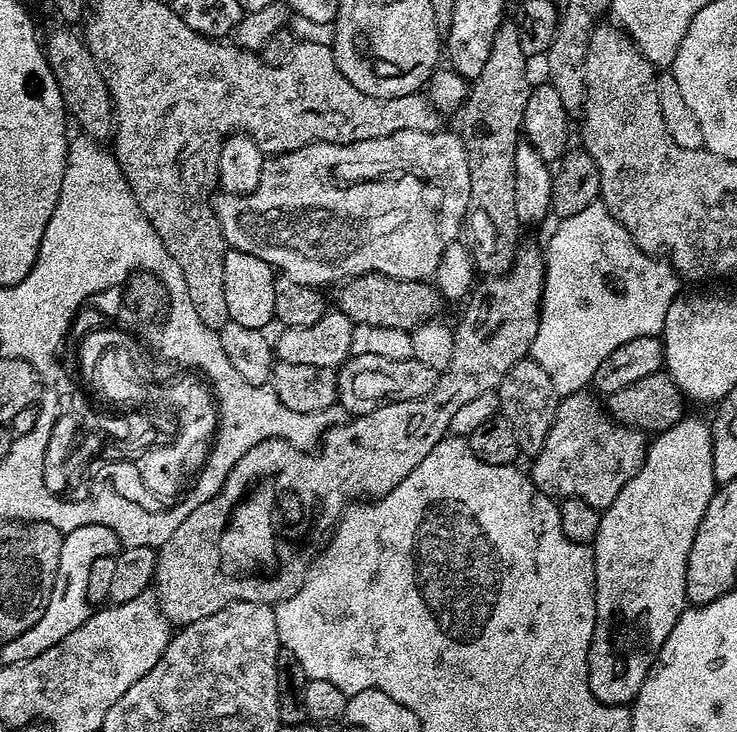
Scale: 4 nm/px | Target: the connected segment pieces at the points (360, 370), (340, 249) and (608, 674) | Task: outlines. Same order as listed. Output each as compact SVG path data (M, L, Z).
M366 352L353 355L347 362L340 364L336 385L338 397L341 401L353 400L354 403L379 406L394 400L413 400L422 398L434 390L438 379L438 372L422 362L409 358L395 360L382 358L382 354Z
M436 131L436 140L428 140L428 156L432 156L432 176L436 180L416 180L416 176L404 176L404 180L394 182L394 176L390 176L390 182L381 184L366 184L361 188L331 188L327 182L322 182L316 172L312 172L312 160L308 160L308 152L282 152L265 159L264 169L261 170L261 178L258 179L257 188L248 195L238 193L228 193L221 191L220 197L215 197L214 207L216 217L220 223L220 228L224 231L225 241L235 251L249 252L258 258L262 258L266 263L271 264L273 269L279 270L283 275L294 278L294 282L311 284L313 286L325 286L324 284L335 285L343 282L349 276L361 276L367 272L378 272L383 276L398 278L399 280L423 280L427 281L433 275L443 251L452 244L466 224L468 215L468 199L470 198L470 170L468 169L468 155L464 149L464 141L460 139L455 131Z
M688 414L677 420L665 432L659 433L653 440L656 441L653 444L651 441L647 445L644 453L644 464L638 470L638 474L634 474L634 478L630 478L630 482L626 482L626 486L622 486L618 498L614 498L614 502L609 508L603 509L598 534L590 545L592 557L594 558L594 574L596 575L596 625L594 626L594 638L590 642L590 654L588 655L588 685L594 694L594 698L598 698L604 704L631 705L642 686L642 682L648 677L652 664L656 661L656 655L662 646L662 642L666 642L670 630L674 630L678 618L684 612L688 600L686 594L686 566L688 565L690 546L694 542L694 534L706 514L706 506L710 506L710 498L716 493L718 487L712 469L712 429L707 423L703 424L698 417Z

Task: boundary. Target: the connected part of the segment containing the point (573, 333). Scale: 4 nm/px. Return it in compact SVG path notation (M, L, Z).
M603 202L586 206L586 210L563 217L559 223L546 247L544 295L540 301L538 334L534 334L530 356L546 370L557 396L563 398L587 389L602 358L614 354L618 346L634 338L663 333L666 310L670 310L681 291L681 281L667 259L644 252L632 240L632 235L615 220Z

